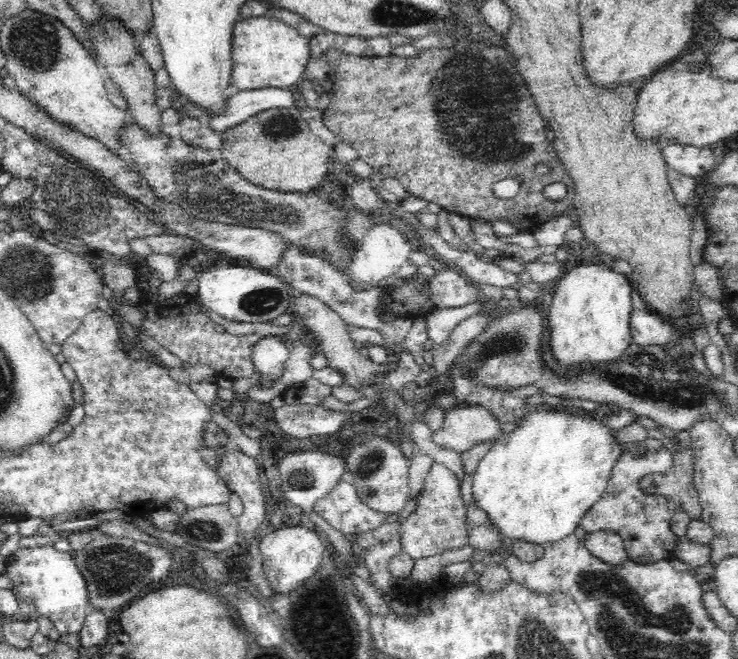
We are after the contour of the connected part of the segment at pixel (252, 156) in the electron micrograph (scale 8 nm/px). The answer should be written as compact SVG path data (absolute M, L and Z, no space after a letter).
M297 106L258 112L243 124L234 126L219 136L222 139L219 150L226 165L259 188L279 192L310 192L319 188L324 176L329 173L328 163L332 159L333 151L324 140L320 140L310 130L308 122L300 115Z

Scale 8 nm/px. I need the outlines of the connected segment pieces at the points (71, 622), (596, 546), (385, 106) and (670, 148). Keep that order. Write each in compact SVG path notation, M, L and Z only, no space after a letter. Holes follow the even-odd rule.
M44 544L44 546L19 546L14 554L15 559L10 562L6 575L14 584L14 593L16 593L17 600L25 600L33 609L35 616L42 616L50 618L61 635L74 634L82 631L86 621L88 612L92 610L92 601L90 601L90 589L88 589L88 581L86 576L82 573L82 569L76 563L72 551L64 552L58 550L52 544Z
M610 529L586 531L584 540L588 550L606 563L618 564L627 558L621 536Z
M463 37L456 39L456 44L450 49L422 50L421 54L416 57L372 56L370 53L360 56L348 54L336 47L327 48L323 57L329 62L333 70L333 85L330 91L331 100L323 112L324 124L334 133L337 142L342 142L355 148L360 159L364 160L370 167L376 168L383 177L394 176L398 178L402 186L411 195L421 197L430 203L436 203L448 212L455 212L467 217L484 218L488 221L495 216L508 217L519 230L528 230L530 232L538 223L550 220L552 216L566 208L574 207L574 181L570 178L570 174L566 173L564 164L559 160L553 143L547 139L548 126L533 99L532 93L530 93L530 89L527 87L527 82L518 68L518 63L516 63L508 50L498 46L480 46L473 40ZM538 163L548 164L551 169L550 173L544 175L535 174L533 172L534 167ZM518 174L524 175L524 182L521 183L518 194L512 196L512 198L498 196L495 192L494 184L500 182L500 180L506 180L506 178L514 178ZM556 182L561 182L564 185L566 196L560 198L560 200L546 198L543 190L549 186L548 184L556 184Z
M678 138L663 141L663 156L670 168L697 179L704 178L718 162L710 146L685 144Z

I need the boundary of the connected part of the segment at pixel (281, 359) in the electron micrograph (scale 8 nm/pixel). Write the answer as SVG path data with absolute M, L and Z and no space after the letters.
M276 336L262 337L253 346L251 361L258 374L255 385L260 390L272 390L276 380L282 378L288 355L287 344Z

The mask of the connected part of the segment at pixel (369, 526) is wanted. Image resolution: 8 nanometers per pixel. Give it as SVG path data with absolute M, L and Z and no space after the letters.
M342 477L328 495L318 500L312 513L320 515L344 536L374 530L391 515L388 511L370 507L356 490L356 485Z

